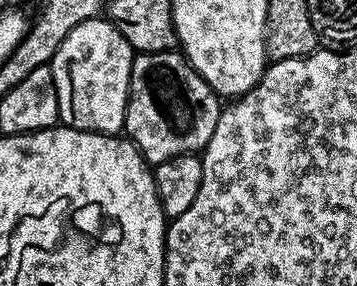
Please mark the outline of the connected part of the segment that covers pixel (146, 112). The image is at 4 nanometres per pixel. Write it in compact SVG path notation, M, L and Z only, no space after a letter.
M178 50L140 52L130 71L130 97L126 103L125 135L153 166L180 154L201 153L220 118L220 98L196 74L196 70Z

